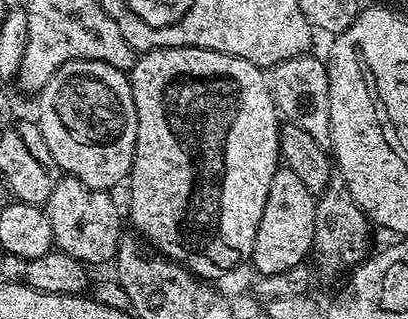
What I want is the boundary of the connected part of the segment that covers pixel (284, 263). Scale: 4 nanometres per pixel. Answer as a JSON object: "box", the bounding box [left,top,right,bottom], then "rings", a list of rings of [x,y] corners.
{"box":[250,166,316,275],"rings":[[[280,166],[273,173],[273,181],[269,181],[269,197],[265,197],[265,209],[257,225],[257,237],[253,241],[250,257],[250,262],[255,263],[259,275],[285,273],[312,254],[316,198],[293,174],[293,169]]]}

